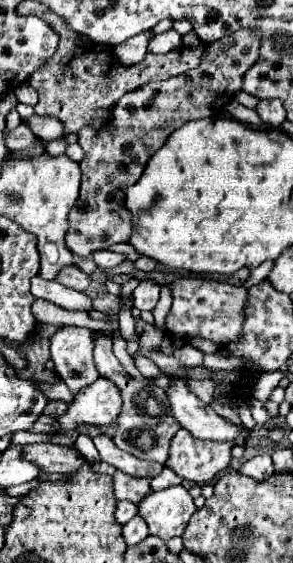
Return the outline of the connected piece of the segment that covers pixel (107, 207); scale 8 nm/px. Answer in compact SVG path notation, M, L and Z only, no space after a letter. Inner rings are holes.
M238 30L230 36L224 36L212 44L206 46L200 64L186 74L162 80L162 82L148 82L146 86L140 86L138 90L126 94L114 108L114 120L104 130L94 130L92 126L84 126L78 132L78 144L86 152L84 160L80 162L82 168L82 186L80 186L80 200L70 210L68 216L68 232L66 232L66 246L80 254L90 256L94 250L104 250L108 246L128 242L132 236L132 222L134 216L130 210L126 210L126 198L124 192L128 186L136 184L142 176L142 170L150 156L160 148L162 140L168 138L176 128L186 124L188 120L200 120L212 116L212 106L224 106L226 100L242 88L242 74L256 62L258 58L258 34L254 30Z

